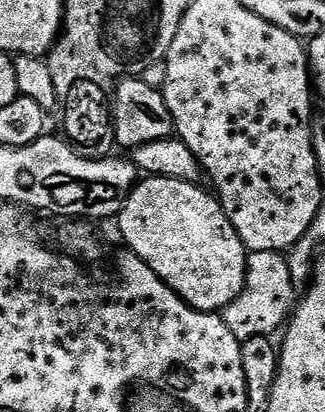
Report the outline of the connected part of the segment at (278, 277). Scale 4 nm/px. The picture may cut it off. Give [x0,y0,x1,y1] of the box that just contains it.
[221,252,297,342]

